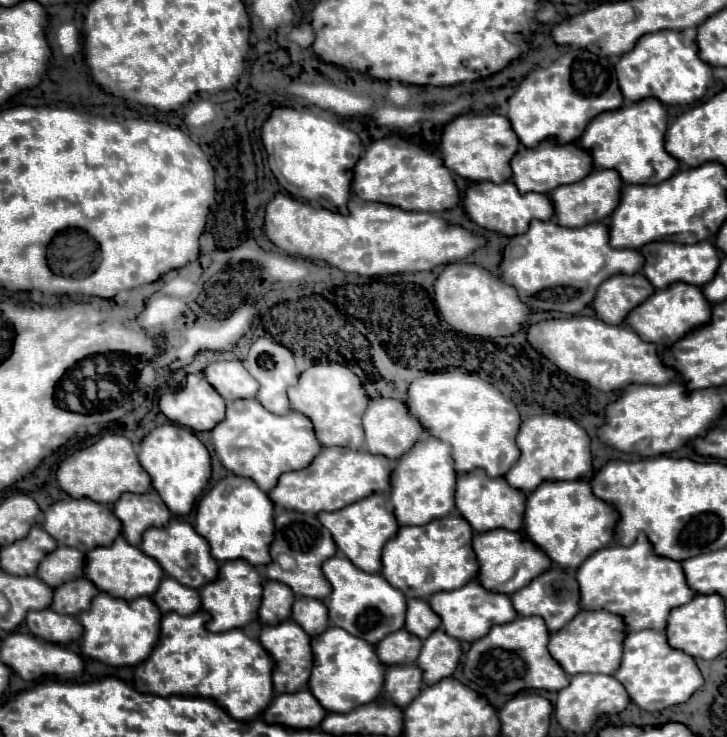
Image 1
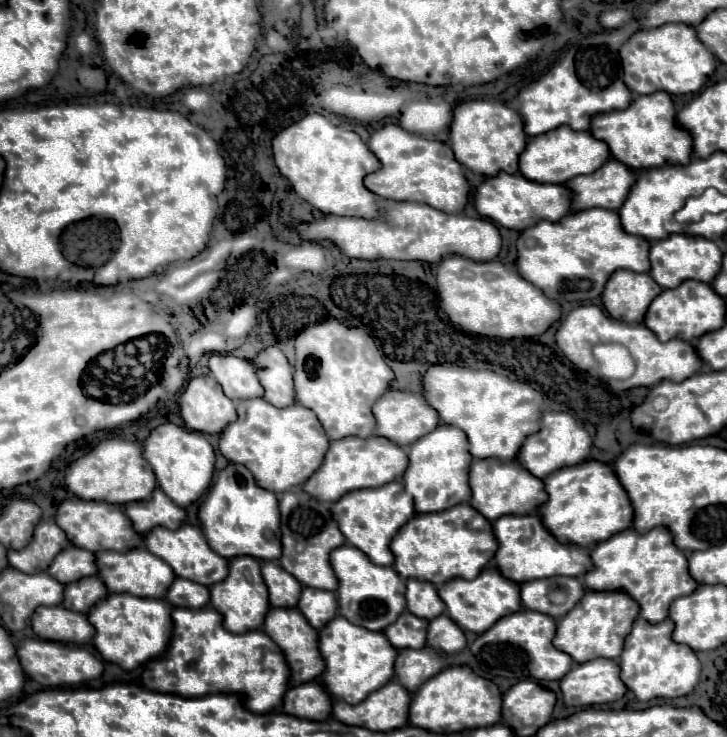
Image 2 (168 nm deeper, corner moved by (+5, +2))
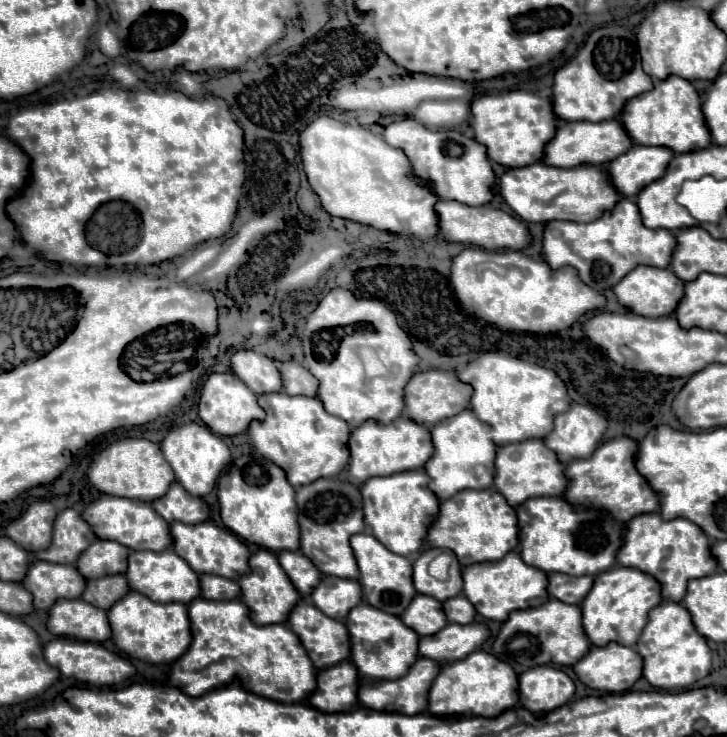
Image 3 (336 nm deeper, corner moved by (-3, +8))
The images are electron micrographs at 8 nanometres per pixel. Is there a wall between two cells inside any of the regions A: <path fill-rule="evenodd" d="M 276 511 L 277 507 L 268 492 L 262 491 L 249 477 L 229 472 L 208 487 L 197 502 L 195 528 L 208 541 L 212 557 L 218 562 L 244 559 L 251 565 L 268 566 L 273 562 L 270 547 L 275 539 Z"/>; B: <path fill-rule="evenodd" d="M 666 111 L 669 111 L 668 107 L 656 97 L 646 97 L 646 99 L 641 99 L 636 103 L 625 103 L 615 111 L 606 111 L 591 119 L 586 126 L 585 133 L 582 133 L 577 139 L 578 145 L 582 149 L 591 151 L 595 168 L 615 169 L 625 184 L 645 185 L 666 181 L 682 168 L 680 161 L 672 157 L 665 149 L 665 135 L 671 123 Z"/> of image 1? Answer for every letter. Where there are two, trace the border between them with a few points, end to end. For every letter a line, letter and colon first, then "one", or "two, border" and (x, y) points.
A: one
B: one

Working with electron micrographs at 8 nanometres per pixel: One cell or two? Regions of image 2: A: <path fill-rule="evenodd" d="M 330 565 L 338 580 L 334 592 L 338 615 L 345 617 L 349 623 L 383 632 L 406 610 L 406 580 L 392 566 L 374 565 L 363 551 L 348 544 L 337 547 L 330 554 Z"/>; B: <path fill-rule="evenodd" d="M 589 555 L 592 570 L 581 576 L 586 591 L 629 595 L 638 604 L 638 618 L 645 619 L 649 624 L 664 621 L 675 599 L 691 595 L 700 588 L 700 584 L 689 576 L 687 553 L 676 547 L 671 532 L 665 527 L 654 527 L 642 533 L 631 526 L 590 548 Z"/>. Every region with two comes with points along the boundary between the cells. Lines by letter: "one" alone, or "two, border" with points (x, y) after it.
A: one
B: one

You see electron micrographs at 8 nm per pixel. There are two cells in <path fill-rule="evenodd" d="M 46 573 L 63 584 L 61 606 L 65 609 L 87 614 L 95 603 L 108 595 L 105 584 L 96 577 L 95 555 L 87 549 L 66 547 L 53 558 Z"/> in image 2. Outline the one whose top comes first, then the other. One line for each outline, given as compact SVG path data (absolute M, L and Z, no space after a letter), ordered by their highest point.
M71 545L53 558L46 573L57 579L63 586L84 577L96 576L95 555L87 549Z
M96 576L84 577L64 585L64 597L61 606L65 609L87 614L91 607L107 597L108 591L103 581Z

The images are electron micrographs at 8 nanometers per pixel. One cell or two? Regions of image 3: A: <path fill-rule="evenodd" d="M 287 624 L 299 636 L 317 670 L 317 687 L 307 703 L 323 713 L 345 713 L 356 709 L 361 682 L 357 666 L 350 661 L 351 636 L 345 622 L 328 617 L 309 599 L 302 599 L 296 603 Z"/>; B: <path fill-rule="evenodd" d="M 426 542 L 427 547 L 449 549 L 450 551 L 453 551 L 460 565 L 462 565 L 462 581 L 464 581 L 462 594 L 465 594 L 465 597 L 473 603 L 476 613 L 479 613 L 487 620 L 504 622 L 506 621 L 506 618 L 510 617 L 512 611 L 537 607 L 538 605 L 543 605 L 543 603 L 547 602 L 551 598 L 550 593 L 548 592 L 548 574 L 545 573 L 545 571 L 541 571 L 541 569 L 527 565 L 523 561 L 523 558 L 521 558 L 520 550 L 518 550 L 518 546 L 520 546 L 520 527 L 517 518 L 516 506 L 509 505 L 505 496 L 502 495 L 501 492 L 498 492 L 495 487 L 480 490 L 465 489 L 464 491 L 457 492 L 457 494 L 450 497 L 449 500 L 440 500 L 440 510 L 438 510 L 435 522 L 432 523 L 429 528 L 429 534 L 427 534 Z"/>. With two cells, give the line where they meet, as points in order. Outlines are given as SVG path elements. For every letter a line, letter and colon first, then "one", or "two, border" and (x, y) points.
A: two, border (349, 660), (342, 660), (317, 671)
B: two, border (517, 550), (511, 550), (496, 560), (485, 560), (462, 566)

